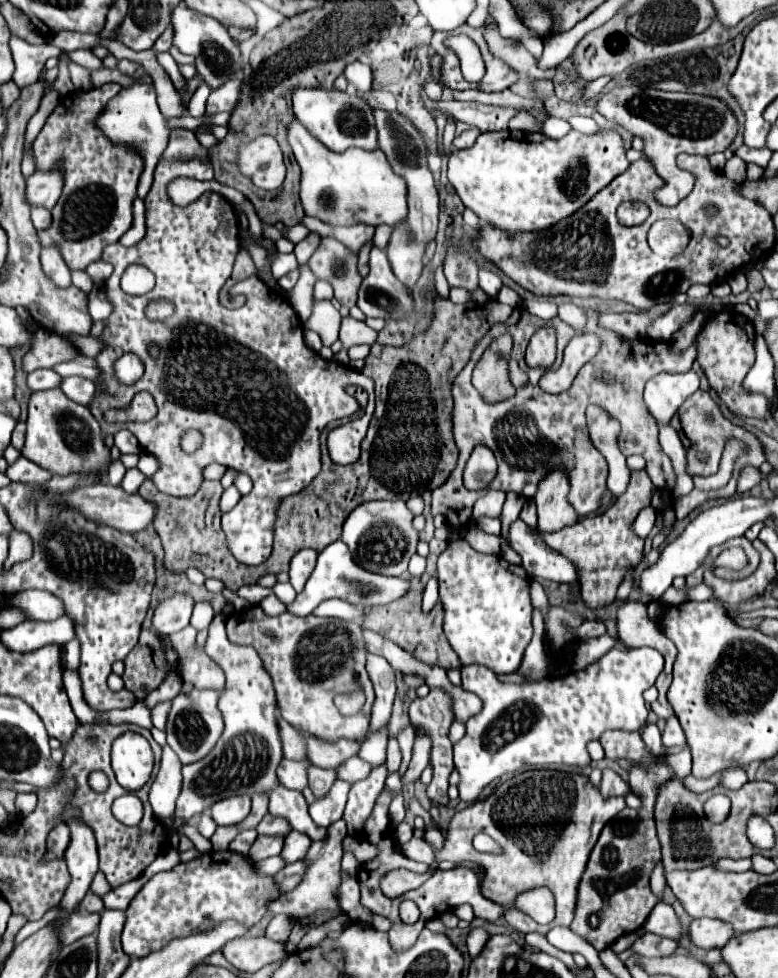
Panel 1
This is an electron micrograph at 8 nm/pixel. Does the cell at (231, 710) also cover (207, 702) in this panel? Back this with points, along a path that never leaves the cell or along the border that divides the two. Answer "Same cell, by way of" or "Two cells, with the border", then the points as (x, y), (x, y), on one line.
Two cells, with the border (182, 765), (194, 763), (206, 757), (213, 750), (219, 737), (222, 735), (224, 721), (218, 708), (220, 692)

